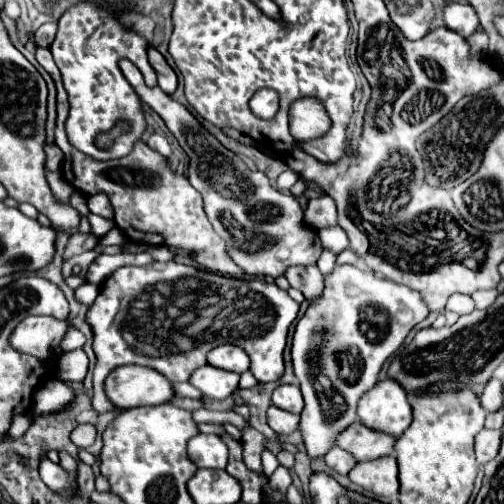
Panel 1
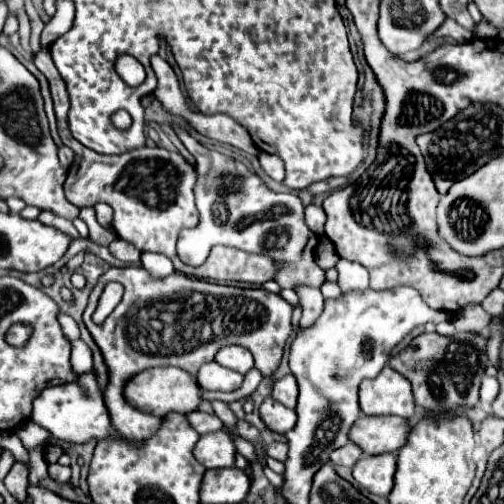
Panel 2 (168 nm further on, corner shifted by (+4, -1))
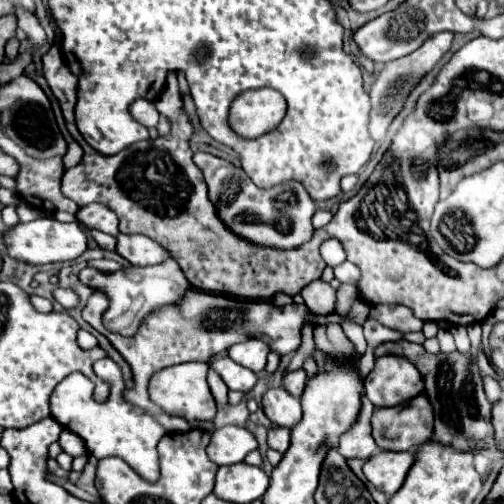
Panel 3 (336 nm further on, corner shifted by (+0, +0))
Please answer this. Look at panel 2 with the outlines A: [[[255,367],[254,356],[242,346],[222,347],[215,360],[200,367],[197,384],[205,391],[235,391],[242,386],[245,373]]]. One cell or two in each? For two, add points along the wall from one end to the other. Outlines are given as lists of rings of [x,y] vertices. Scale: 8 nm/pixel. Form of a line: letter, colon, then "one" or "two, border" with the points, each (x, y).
A: two, border (215, 359), (219, 364), (236, 370), (243, 375)

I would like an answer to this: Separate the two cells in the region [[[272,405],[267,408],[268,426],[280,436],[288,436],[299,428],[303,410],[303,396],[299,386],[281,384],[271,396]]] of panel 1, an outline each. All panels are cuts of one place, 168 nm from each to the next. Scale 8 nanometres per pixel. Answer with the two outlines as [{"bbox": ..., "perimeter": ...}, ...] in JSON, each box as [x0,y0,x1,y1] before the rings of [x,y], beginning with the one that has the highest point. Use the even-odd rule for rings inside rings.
[{"bbox":[271,384,303,415],"perimeter":[[[281,384],[274,389],[271,403],[286,412],[299,415],[303,410],[303,396],[299,386]]]},{"bbox":[267,406,300,436],"perimeter":[[[269,406],[267,408],[268,426],[280,436],[288,436],[292,432],[296,432],[299,428],[300,415],[292,414],[277,408],[277,406]]]}]

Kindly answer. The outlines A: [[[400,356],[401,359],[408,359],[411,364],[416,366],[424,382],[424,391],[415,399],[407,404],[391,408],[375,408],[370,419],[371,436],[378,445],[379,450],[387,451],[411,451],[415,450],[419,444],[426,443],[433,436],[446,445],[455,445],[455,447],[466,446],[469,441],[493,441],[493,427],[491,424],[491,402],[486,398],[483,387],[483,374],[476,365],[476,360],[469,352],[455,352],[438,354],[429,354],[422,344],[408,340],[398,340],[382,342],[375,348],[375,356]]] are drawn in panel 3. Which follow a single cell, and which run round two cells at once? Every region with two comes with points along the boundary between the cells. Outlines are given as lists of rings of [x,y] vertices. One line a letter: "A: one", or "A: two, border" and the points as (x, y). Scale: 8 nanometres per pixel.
A: two, border (423, 393), (433, 412), (433, 428)

